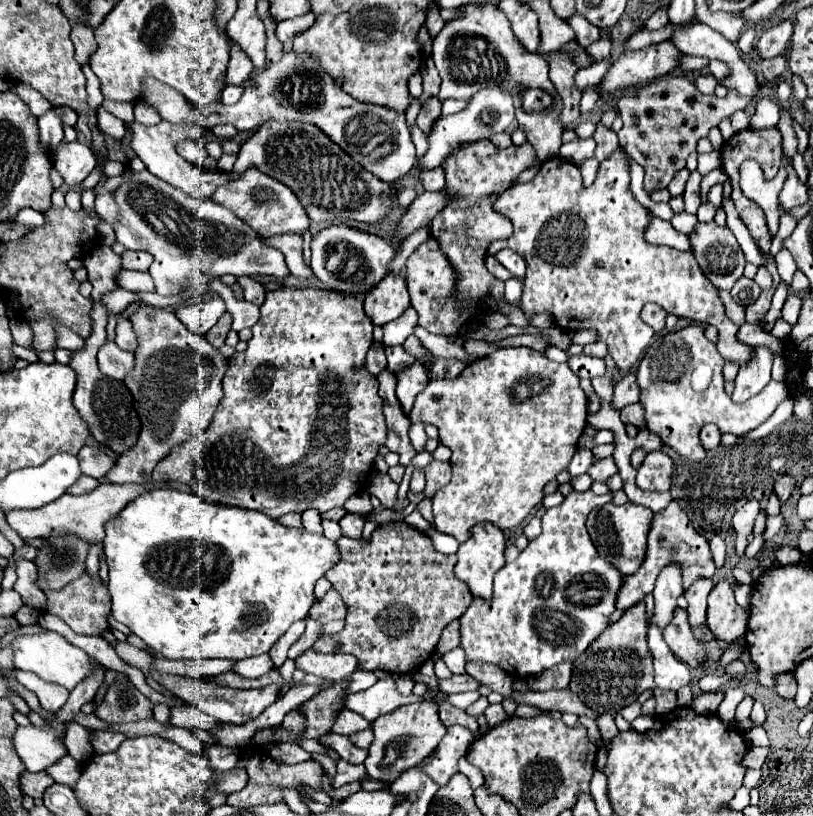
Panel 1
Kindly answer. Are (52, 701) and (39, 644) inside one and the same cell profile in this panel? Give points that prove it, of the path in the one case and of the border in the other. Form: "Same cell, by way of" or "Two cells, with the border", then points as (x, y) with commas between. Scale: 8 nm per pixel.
Two cells, with the border (15, 669), (35, 673), (40, 679), (61, 685), (71, 692)

